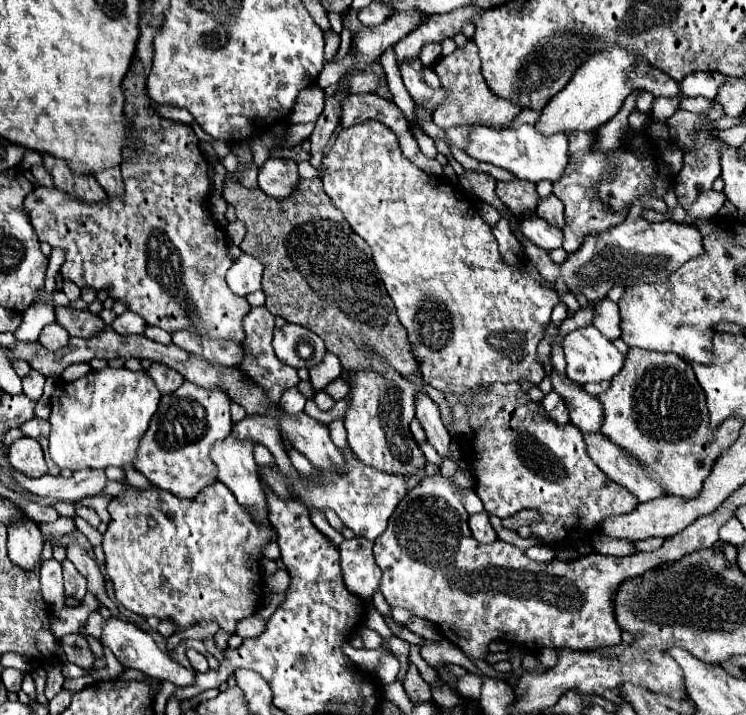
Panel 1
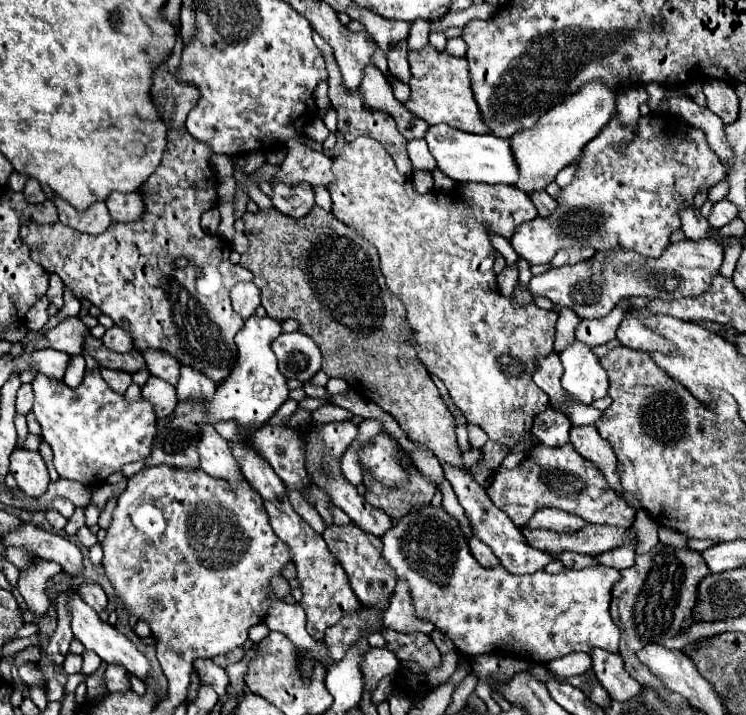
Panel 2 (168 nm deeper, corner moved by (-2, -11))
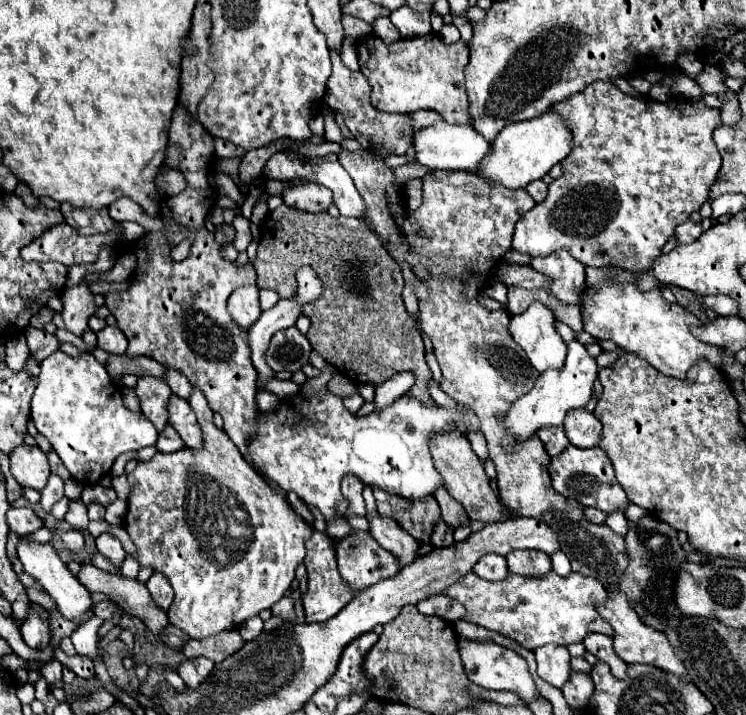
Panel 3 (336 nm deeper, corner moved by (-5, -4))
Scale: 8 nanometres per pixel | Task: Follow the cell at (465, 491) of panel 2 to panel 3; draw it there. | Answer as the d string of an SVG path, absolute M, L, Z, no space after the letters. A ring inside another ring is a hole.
M512 551L506 555L508 571L522 577L542 577L552 569L550 557L542 551Z

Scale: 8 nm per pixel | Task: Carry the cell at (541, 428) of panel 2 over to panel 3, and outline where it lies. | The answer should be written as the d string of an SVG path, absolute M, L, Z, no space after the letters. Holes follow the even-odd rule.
M552 427L552 429L540 429L538 433L540 441L544 443L544 449L550 457L556 457L560 455L566 447L568 447L568 439L564 435L564 429L562 427Z

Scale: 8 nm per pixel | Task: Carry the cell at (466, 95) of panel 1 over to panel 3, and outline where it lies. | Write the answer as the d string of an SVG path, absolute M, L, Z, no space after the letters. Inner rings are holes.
M428 33L414 39L398 39L384 43L376 35L358 39L360 71L368 79L372 93L370 103L388 113L414 113L420 109L438 111L448 123L470 123L468 95L464 89L464 67L468 63L468 49L462 41L444 43L438 33Z

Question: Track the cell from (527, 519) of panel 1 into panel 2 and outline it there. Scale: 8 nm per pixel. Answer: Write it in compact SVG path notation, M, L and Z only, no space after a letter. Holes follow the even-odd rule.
M537 510L533 514L533 518L525 524L525 528L531 530L553 530L553 532L565 532L565 534L575 534L577 530L581 530L585 526L585 522L579 516L567 514L567 512L559 512L559 510Z

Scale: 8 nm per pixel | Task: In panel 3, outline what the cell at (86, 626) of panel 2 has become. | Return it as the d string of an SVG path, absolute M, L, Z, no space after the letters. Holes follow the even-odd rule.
M22 537L22 541L18 543L18 559L24 565L24 571L28 575L32 575L42 585L42 589L58 603L58 609L66 619L76 621L92 605L88 589L84 585L80 585L80 581L68 571L68 567L60 559L60 555L52 543L38 543L38 541L32 541L30 537Z

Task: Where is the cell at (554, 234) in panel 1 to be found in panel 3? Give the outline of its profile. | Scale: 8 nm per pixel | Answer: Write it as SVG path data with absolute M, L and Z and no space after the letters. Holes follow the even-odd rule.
M610 81L586 85L580 93L548 107L548 111L558 113L566 121L574 147L560 163L562 177L548 185L548 197L516 223L512 249L530 257L546 257L558 249L566 249L574 257L584 257L580 261L590 267L616 265L636 273L648 271L654 259L660 257L664 243L674 235L674 229L708 199L722 165L722 157L712 139L712 131L722 125L720 111L682 95L674 95L664 103L648 95L636 99L622 93Z

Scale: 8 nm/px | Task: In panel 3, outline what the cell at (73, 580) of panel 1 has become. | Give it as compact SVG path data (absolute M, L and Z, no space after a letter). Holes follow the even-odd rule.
M54 661L54 663L50 663L50 665L46 665L46 667L42 669L42 675L44 675L46 683L52 687L56 681L62 679L62 665L60 665L58 661Z

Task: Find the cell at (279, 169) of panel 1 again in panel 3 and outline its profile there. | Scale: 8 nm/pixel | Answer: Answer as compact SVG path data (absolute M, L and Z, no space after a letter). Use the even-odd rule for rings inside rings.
M308 183L308 185L300 185L300 187L290 185L282 193L282 199L288 207L310 211L310 213L322 213L334 203L332 191L318 183Z

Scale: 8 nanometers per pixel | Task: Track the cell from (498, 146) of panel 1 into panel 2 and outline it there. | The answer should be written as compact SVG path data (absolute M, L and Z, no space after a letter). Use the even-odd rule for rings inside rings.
M447 124L431 126L425 134L429 150L437 160L437 166L443 174L453 178L455 182L483 182L483 184L517 184L519 166L511 150L511 142L505 138L497 138L493 134L467 134L455 130Z

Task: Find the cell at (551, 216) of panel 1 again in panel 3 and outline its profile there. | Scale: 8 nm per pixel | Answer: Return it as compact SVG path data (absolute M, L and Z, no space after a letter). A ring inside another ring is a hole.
M534 181L534 183L530 183L528 187L526 187L526 191L532 195L532 199L536 201L536 203L540 203L540 201L544 201L546 199L546 193L548 193L548 185L544 183L544 181Z

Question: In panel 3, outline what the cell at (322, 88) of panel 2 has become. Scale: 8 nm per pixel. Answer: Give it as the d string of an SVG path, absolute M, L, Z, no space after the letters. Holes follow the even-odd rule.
M334 119L326 121L326 135L324 135L328 141L334 141L334 143L342 143L344 141L344 135L340 131L340 127L336 125Z

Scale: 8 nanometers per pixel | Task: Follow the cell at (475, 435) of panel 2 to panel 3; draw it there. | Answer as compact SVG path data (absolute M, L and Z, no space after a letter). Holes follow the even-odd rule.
M472 431L468 434L468 439L473 451L482 460L489 458L486 439L481 431Z

